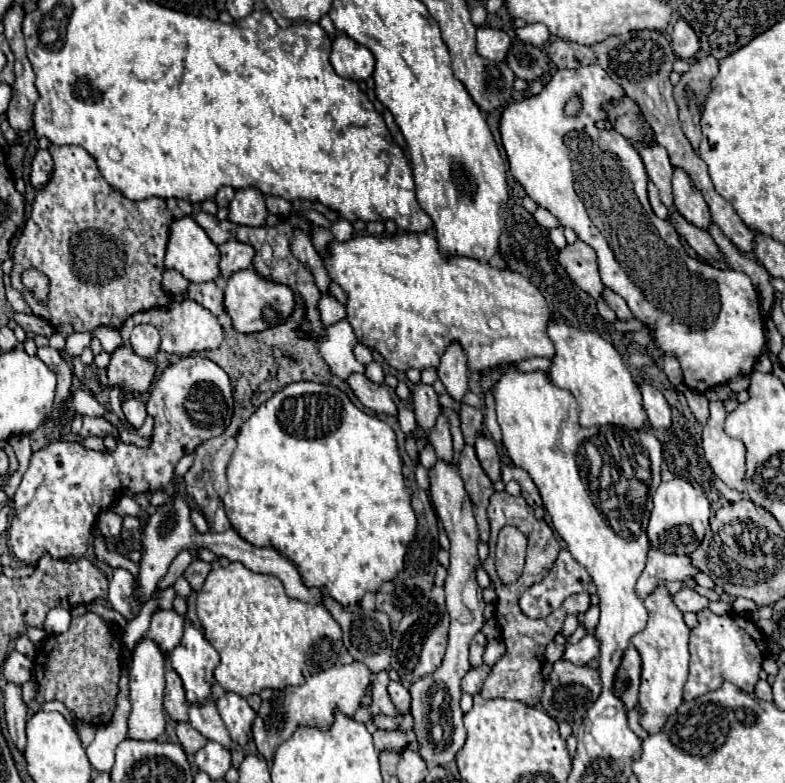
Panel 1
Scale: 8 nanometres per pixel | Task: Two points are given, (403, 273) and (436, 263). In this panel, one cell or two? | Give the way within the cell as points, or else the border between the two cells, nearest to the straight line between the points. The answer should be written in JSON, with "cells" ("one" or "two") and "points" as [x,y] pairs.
{"cells":"one","points":[[419,263]]}

